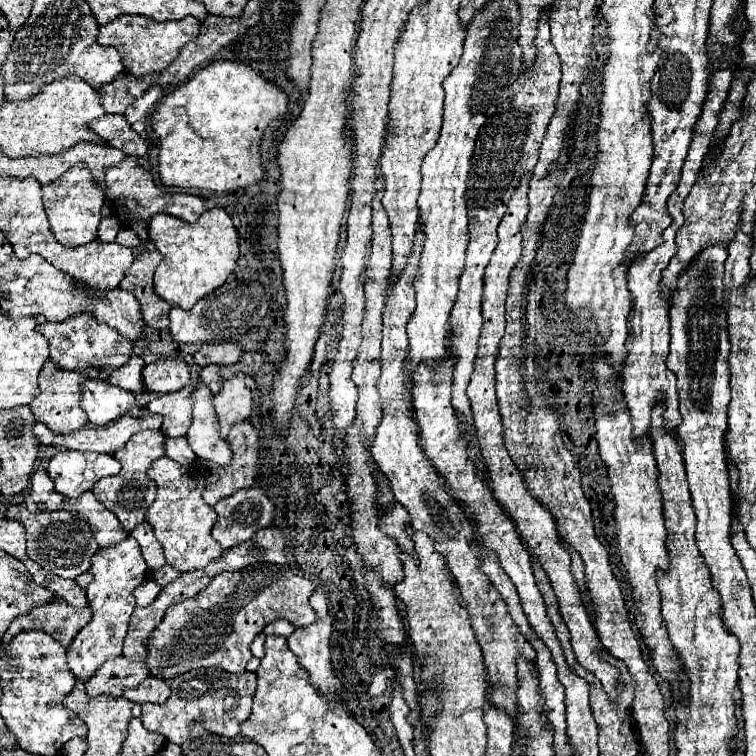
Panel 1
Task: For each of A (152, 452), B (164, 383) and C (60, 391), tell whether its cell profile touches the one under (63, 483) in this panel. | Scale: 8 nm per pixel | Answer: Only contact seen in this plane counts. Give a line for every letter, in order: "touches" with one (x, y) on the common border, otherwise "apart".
A: touches (109, 475)
B: apart
C: apart

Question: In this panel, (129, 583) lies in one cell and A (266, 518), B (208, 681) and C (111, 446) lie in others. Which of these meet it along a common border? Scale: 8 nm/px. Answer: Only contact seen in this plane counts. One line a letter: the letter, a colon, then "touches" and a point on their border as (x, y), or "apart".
A: apart
B: apart
C: apart

